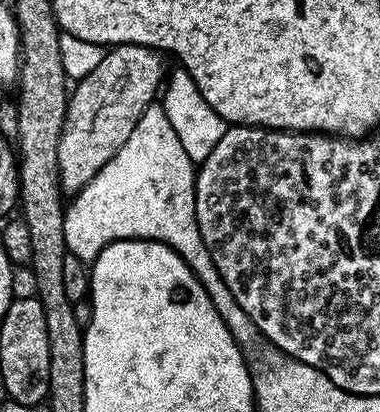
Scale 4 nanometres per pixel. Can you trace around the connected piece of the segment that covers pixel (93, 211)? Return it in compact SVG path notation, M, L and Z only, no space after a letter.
M152 103L139 118L126 144L73 197L74 202L67 205L60 231L65 249L80 257L95 256L112 242L138 238L166 243L176 253L183 253L184 230L197 231L195 175L196 164L190 160L177 133L171 128L163 105Z

